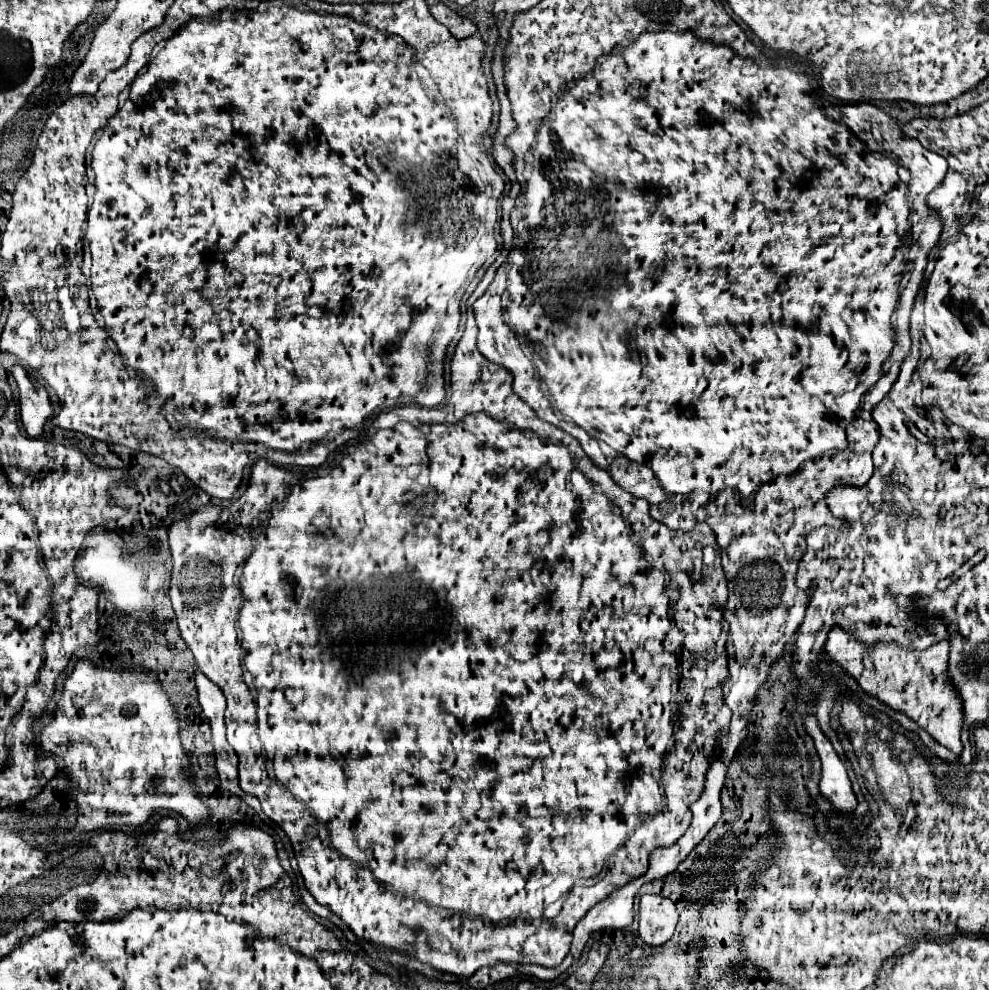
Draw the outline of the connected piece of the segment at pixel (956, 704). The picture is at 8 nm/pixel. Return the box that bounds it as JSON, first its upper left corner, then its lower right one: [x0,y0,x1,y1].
[826,626,964,756]

